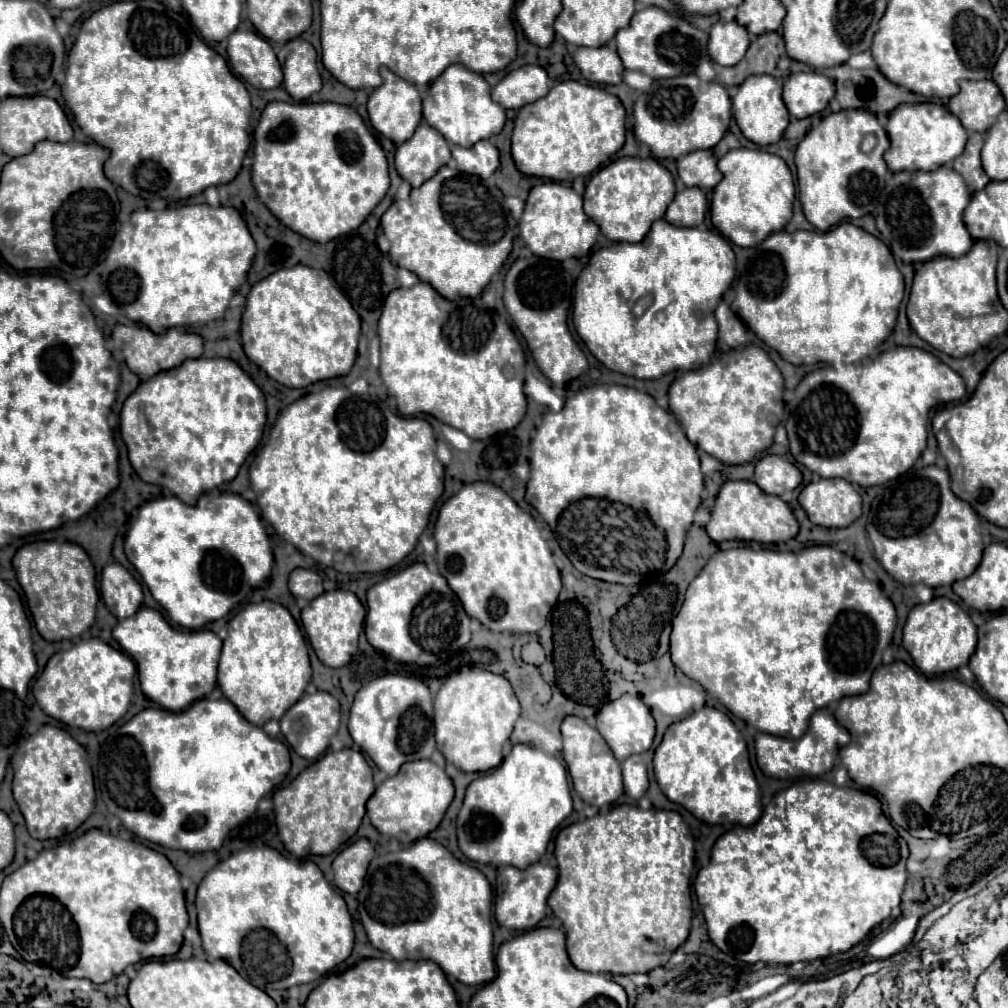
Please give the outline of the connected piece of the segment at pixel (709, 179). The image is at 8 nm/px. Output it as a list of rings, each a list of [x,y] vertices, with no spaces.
[[[694,151],[678,159],[678,175],[686,187],[714,189],[722,179],[712,151]]]

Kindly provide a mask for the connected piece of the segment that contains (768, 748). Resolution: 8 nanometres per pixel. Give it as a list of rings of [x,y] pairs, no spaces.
[[[818,709],[814,717],[810,717],[810,727],[806,735],[800,739],[782,739],[768,733],[756,735],[756,763],[766,775],[774,775],[780,779],[818,777],[834,767],[838,749],[848,741],[850,741],[848,731],[838,725],[834,715],[828,709]]]

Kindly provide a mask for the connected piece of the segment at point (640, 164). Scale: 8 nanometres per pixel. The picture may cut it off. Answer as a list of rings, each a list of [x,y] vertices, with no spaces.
[[[622,157],[596,171],[586,183],[584,209],[610,241],[638,243],[650,231],[650,225],[664,217],[666,207],[674,199],[672,173],[656,159]]]

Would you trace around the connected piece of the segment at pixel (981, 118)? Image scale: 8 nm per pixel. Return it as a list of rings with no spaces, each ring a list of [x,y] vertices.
[[[962,81],[960,93],[950,99],[948,109],[960,119],[964,129],[984,133],[994,125],[998,113],[1006,109],[1006,103],[994,81]]]

